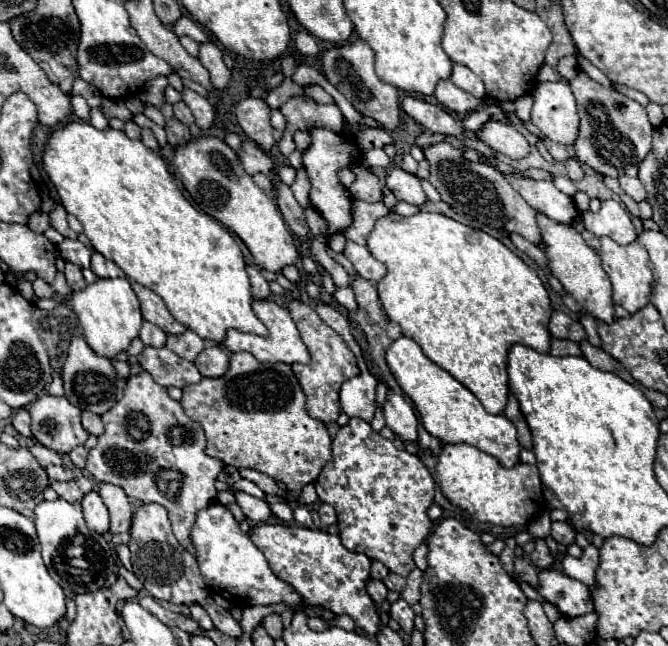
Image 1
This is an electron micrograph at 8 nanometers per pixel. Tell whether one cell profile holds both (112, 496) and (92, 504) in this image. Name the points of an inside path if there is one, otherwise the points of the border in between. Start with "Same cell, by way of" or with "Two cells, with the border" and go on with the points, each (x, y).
Two cells, with the border (98, 491), (101, 495), (101, 498), (103, 499), (103, 502), (105, 503), (105, 506), (107, 506), (110, 514), (110, 536)

